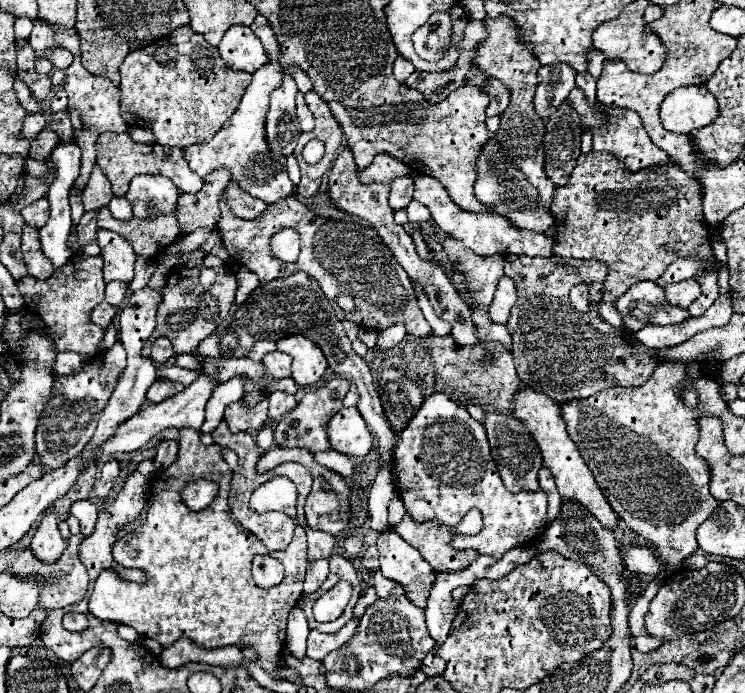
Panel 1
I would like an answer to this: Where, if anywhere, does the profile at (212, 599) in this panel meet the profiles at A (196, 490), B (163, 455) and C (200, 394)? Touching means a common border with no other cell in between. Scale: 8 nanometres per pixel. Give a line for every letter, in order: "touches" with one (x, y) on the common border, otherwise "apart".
A: touches (196, 480)
B: touches (173, 461)
C: touches (190, 427)

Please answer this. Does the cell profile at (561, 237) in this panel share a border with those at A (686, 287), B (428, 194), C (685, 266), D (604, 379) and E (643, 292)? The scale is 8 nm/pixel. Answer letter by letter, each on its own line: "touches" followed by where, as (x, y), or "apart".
A: touches (700, 291)
B: touches (553, 245)
C: touches (683, 258)
D: touches (602, 288)
E: touches (622, 295)

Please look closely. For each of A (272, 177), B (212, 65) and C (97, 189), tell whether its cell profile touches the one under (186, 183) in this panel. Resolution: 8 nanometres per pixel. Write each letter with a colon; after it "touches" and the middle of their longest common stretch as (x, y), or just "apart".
A: touches (190, 167)
B: touches (169, 145)
C: touches (106, 177)

